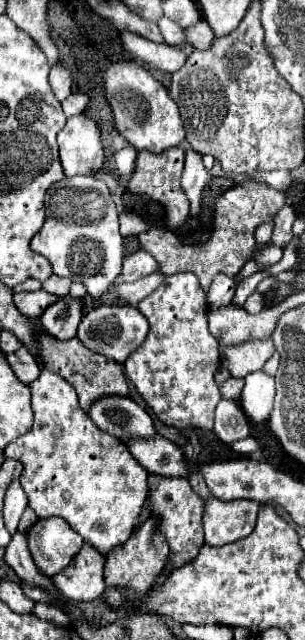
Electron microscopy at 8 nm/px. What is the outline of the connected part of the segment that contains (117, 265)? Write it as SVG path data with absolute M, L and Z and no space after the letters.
M93 176L65 178L47 190L45 208L45 224L33 236L31 248L51 262L57 276L81 282L93 300L101 300L121 274L123 260L123 236L119 234L117 208L109 188Z

